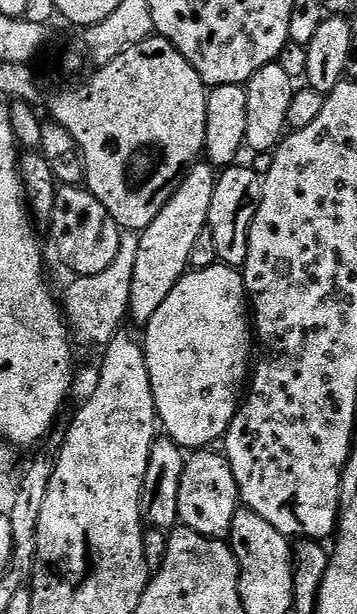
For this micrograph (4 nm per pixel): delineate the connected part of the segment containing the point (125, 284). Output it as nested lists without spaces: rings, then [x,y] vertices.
[[[123,231],[120,237],[119,256],[106,270],[96,275],[77,277],[62,297],[63,317],[66,321],[67,332],[71,343],[75,346],[90,346],[100,343],[104,346],[119,333],[122,318],[125,319],[129,311],[131,298],[132,270],[135,269],[136,251],[139,249],[139,235],[135,231]]]

